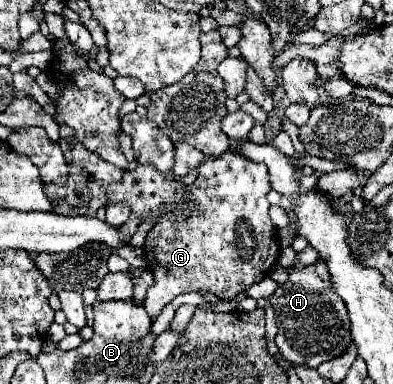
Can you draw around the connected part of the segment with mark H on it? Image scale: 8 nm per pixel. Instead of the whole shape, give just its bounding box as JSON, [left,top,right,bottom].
[271,262,353,368]

